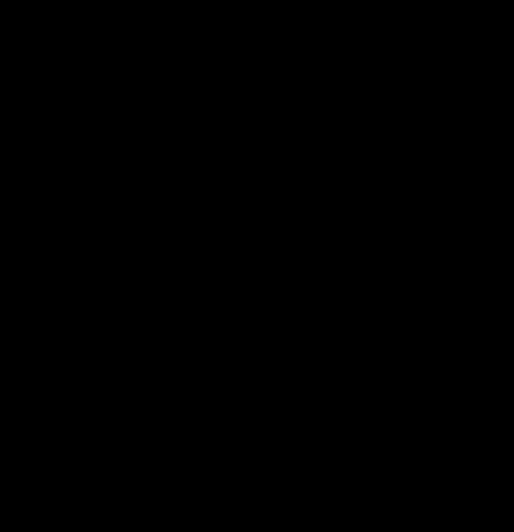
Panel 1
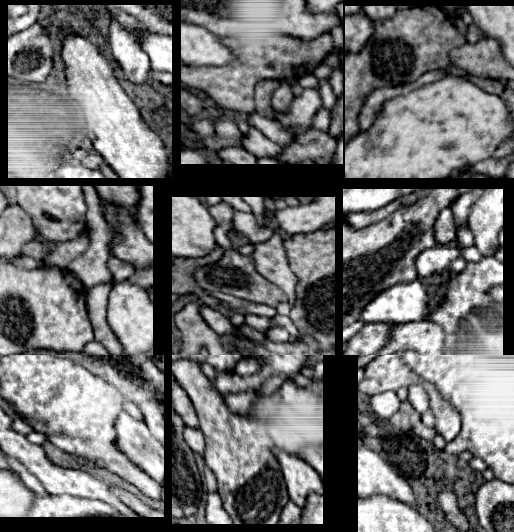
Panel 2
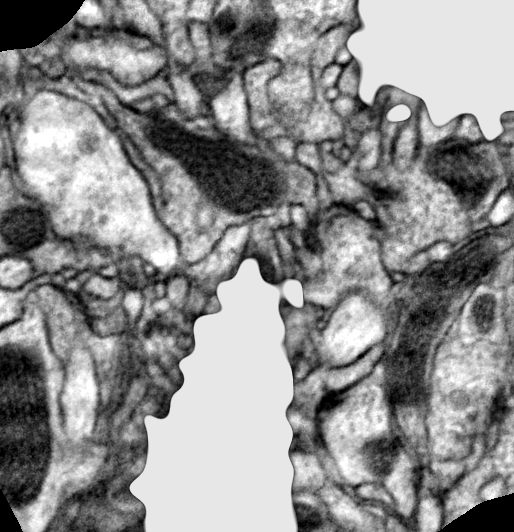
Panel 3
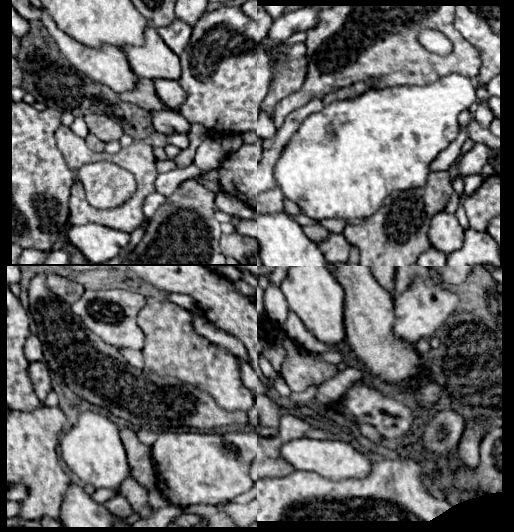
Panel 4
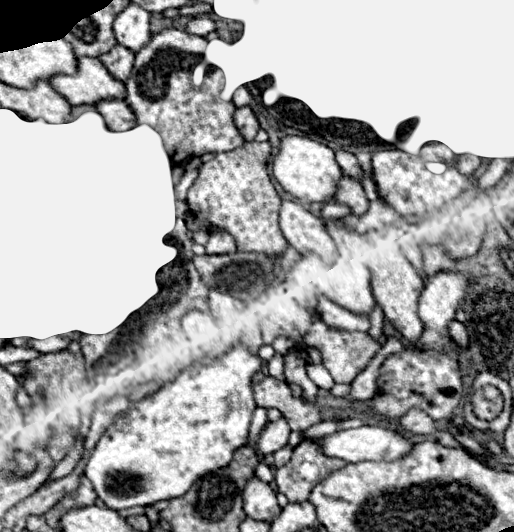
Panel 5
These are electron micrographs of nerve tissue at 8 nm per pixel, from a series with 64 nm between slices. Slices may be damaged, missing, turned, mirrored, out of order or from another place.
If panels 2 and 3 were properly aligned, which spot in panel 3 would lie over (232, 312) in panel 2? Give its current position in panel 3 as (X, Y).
(299, 259)

